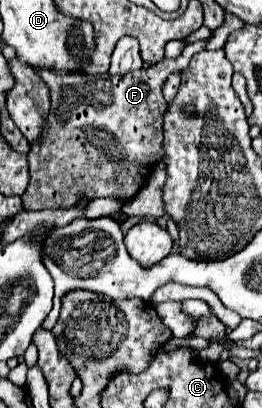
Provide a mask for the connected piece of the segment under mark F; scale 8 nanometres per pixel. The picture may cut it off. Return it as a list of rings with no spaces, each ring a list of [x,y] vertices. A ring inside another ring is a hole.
[[[209,39],[205,41],[197,41],[197,43],[191,43],[183,49],[183,53],[173,61],[173,59],[161,59],[159,63],[151,65],[151,67],[145,67],[145,69],[139,69],[139,71],[133,71],[133,73],[127,73],[127,75],[83,75],[83,73],[75,73],[75,75],[67,75],[63,79],[59,79],[59,75],[51,75],[49,71],[39,71],[39,77],[47,83],[49,87],[49,97],[51,97],[51,111],[47,115],[47,123],[43,127],[43,135],[31,145],[31,151],[29,151],[29,167],[31,167],[31,183],[27,187],[27,191],[21,195],[23,199],[23,211],[41,211],[41,209],[47,209],[47,207],[73,207],[79,199],[97,199],[97,197],[117,197],[117,199],[125,199],[125,191],[123,191],[123,181],[143,181],[147,177],[147,173],[151,171],[153,163],[157,163],[161,157],[163,157],[163,117],[165,117],[165,111],[167,111],[167,101],[163,99],[163,85],[167,81],[167,77],[173,73],[173,71],[185,71],[185,67],[191,63],[191,57],[199,51],[203,51],[207,47]]]

